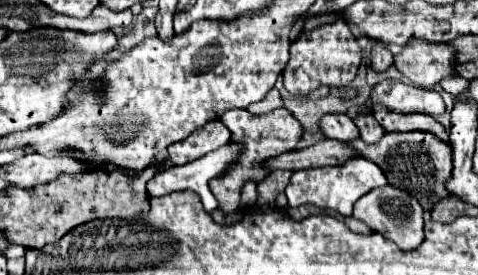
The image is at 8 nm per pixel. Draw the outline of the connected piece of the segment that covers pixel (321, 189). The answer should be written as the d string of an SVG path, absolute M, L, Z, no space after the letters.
M356 157L356 159L350 159L348 163L336 165L336 167L294 171L290 183L286 185L286 197L288 197L288 205L290 207L312 203L312 205L322 207L322 209L334 209L340 215L348 217L348 215L352 215L354 203L362 195L366 195L374 187L382 187L386 183L388 183L388 179L386 179L386 175L382 173L382 169L376 163L370 163L368 159Z

